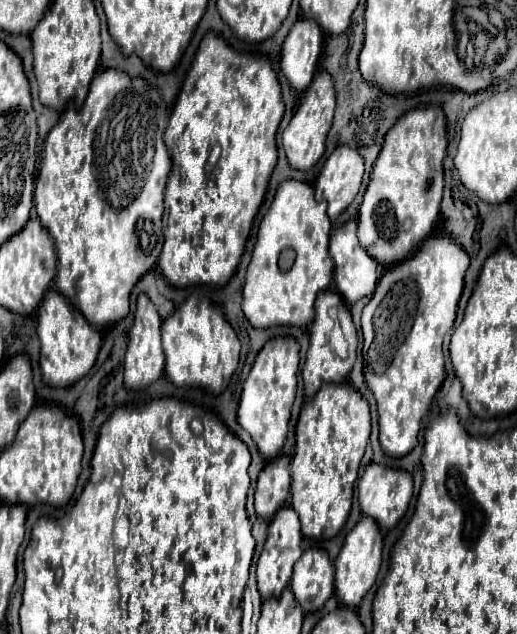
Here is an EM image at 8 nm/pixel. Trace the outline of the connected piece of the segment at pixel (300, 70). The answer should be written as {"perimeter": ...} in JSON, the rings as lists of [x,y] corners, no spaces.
{"perimeter":[[[299,19],[291,27],[281,51],[281,71],[297,93],[303,93],[313,81],[321,47],[323,31],[317,21]]]}

